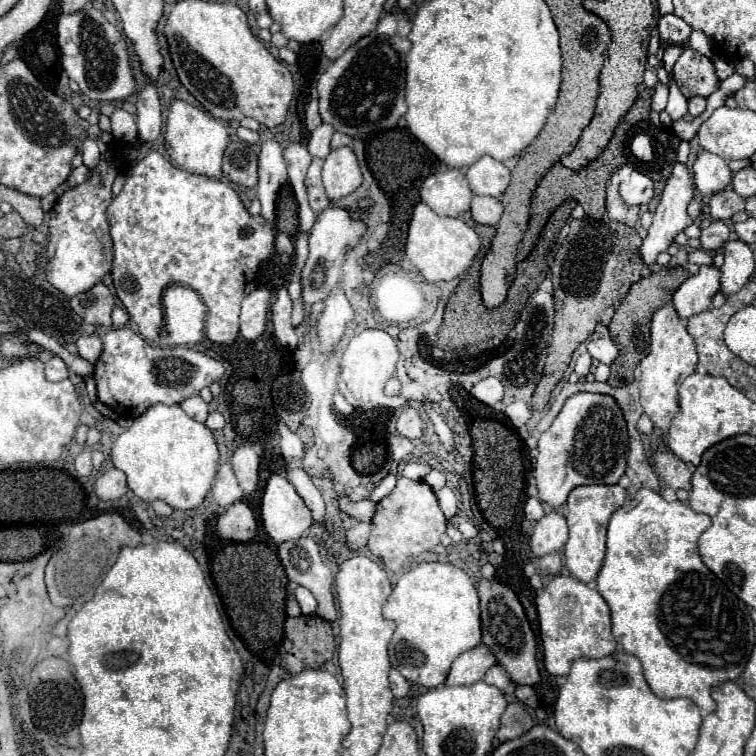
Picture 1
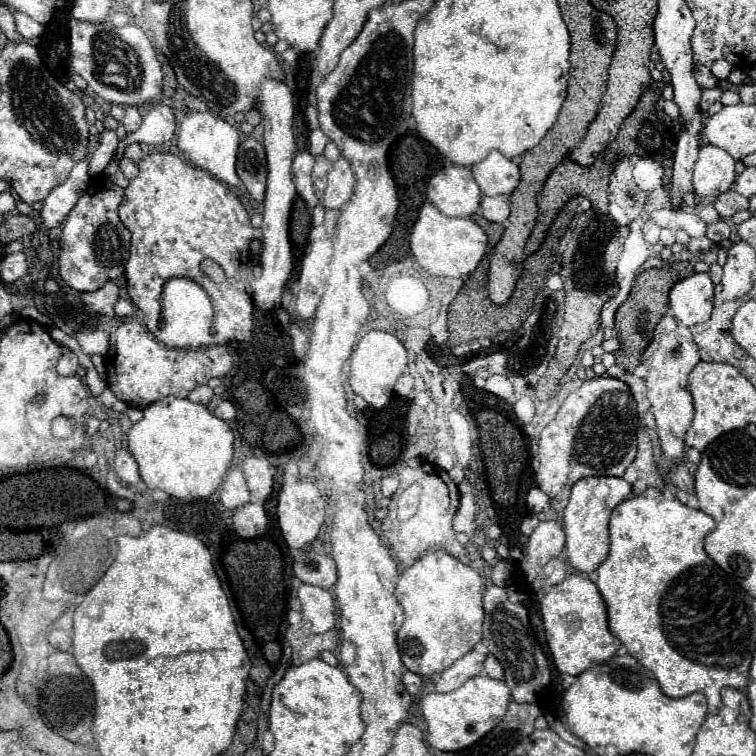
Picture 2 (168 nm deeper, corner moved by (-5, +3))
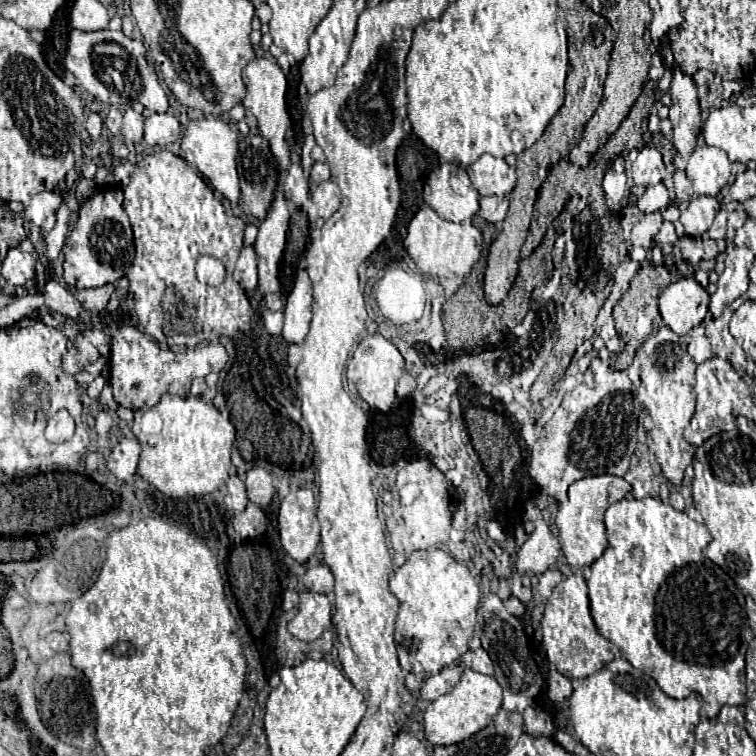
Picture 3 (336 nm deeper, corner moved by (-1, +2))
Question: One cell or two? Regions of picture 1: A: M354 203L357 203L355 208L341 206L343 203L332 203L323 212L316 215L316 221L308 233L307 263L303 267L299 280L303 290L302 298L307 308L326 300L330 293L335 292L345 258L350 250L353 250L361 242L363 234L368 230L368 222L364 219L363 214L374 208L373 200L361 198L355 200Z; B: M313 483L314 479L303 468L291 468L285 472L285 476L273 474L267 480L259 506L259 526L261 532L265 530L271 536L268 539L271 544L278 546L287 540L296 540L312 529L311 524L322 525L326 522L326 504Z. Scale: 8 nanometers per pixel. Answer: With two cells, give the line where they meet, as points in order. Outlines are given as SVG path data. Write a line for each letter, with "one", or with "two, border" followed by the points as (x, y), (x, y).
A: one
B: two, border (284, 476), (309, 510), (314, 524)

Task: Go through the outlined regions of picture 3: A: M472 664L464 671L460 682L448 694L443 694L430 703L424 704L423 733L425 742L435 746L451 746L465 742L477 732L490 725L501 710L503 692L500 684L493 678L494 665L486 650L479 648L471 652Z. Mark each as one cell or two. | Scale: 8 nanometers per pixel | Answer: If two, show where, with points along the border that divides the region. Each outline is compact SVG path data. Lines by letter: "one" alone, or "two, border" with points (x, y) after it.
A: two, border (469, 668), (481, 673), (492, 676)

